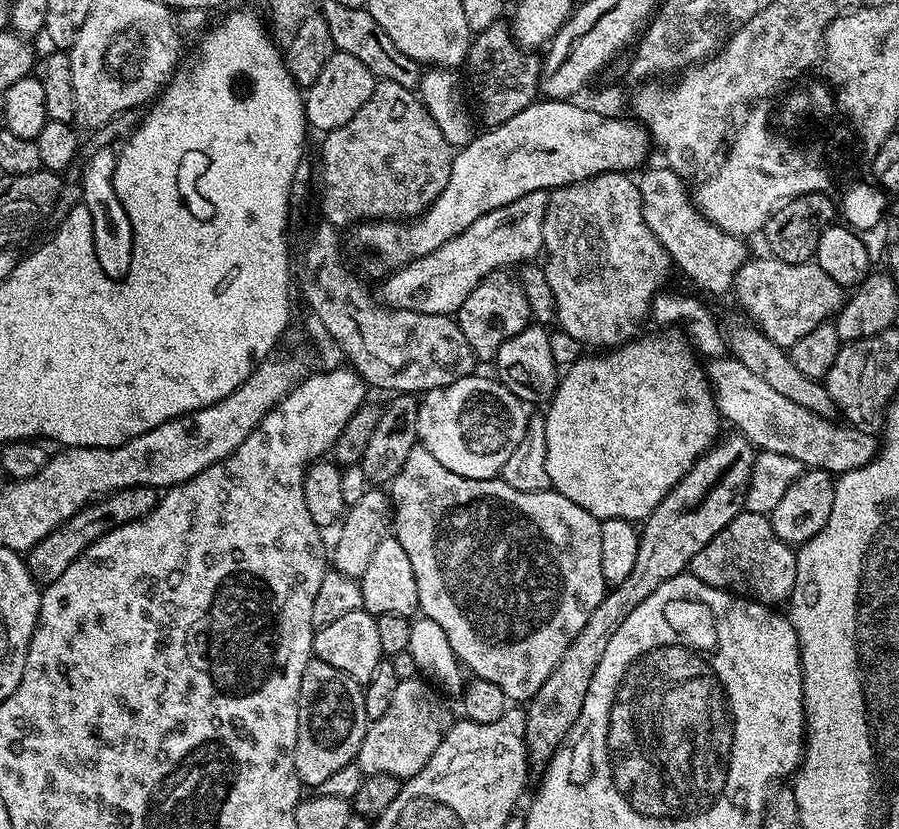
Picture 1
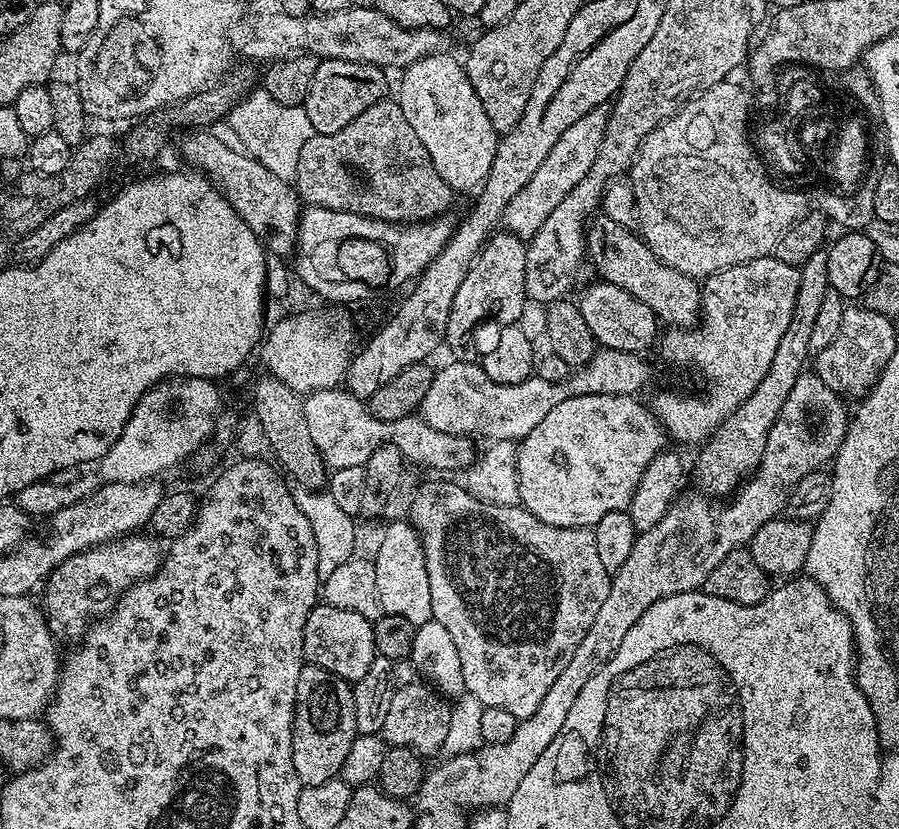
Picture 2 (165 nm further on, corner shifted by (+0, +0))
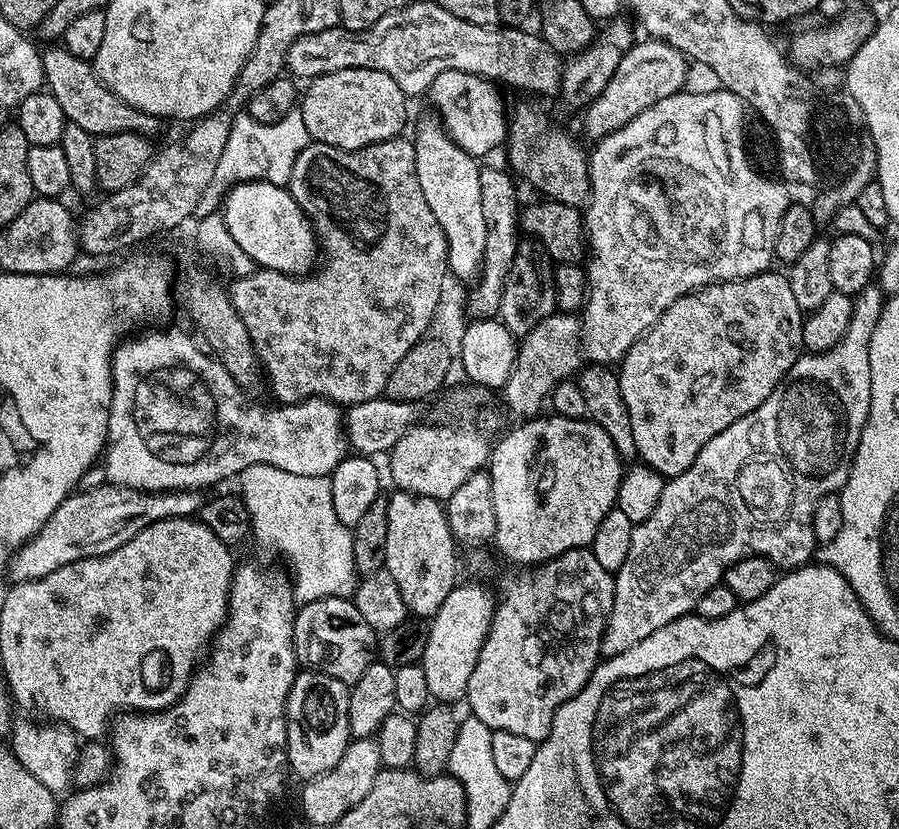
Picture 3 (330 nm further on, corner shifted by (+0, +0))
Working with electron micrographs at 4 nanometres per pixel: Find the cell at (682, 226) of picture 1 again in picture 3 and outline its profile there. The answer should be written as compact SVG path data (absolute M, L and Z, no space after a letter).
M520 104L516 113L511 113L508 121L507 167L521 181L533 184L538 191L549 200L557 200L575 208L587 205L592 195L590 178L588 177L588 156L560 128L552 128L552 124L536 108L527 108Z

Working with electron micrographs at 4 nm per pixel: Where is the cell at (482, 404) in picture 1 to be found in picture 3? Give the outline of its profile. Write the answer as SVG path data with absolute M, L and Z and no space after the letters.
M148 332L145 336L136 336L133 340L117 343L112 354L112 401L110 402L110 422L108 423L108 443L102 453L102 467L105 477L119 488L133 488L143 492L183 492L185 490L204 490L207 484L216 484L219 480L239 477L240 472L255 463L276 466L287 473L300 474L303 477L329 477L337 468L338 462L348 454L347 437L343 430L341 409L332 401L316 397L297 404L280 404L276 408L259 408L248 401L243 387L220 365L195 339L191 340L184 332Z

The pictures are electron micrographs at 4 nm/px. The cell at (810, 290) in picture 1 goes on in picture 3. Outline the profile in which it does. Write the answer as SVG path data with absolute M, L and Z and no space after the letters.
M776 271L759 272L757 276L751 276L745 280L726 280L718 284L710 284L698 292L693 292L690 296L678 298L678 302L671 304L662 314L662 318L658 318L658 322L652 329L644 333L638 342L634 342L634 346L630 346L624 359L619 361L618 375L621 396L622 401L626 404L627 413L630 414L636 455L654 471L660 472L663 477L671 478L685 472L694 462L694 458L698 458L698 450L702 450L702 446L706 446L706 442L710 442L710 438L714 438L714 434L722 434L722 430L726 430L726 426L738 422L738 418L750 414L758 406L762 406L762 402L766 402L766 398L770 398L772 391L780 385L785 374L792 369L794 362L800 359L804 348L802 342L804 316L798 306L798 301L794 299L794 294L790 290L787 275L783 271Z

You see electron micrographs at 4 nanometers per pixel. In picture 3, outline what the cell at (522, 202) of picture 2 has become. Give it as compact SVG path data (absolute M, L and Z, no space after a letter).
M644 38L644 41L633 43L627 52L623 53L621 61L618 62L617 69L614 70L613 77L606 83L606 88L597 97L591 100L584 113L584 132L592 142L601 140L603 136L608 136L614 130L626 126L630 118L642 114L654 102L662 102L662 98L670 98L675 92L681 91L688 80L689 61L674 46L670 46L665 40L653 40Z

